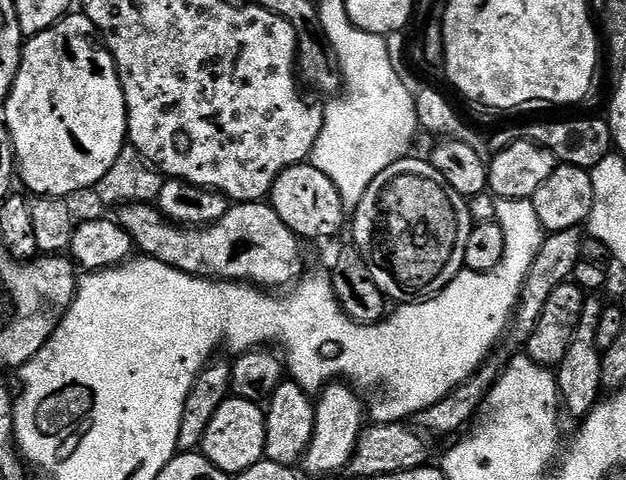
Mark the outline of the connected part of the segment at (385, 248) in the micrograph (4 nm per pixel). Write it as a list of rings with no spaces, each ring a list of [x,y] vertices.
[[[412,158],[399,159],[394,165],[382,169],[382,173],[370,181],[370,189],[366,189],[362,201],[354,209],[353,215],[356,216],[350,219],[351,242],[366,261],[374,285],[378,285],[385,300],[392,302],[393,299],[396,305],[433,299],[443,287],[454,281],[459,271],[465,270],[466,237],[470,237],[474,226],[469,200],[454,193],[427,158]]]

